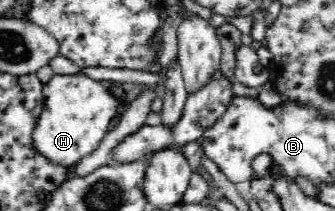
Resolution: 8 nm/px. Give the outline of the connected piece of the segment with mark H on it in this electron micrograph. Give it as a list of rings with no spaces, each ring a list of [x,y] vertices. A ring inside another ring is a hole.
[[[81,71],[69,75],[53,75],[43,86],[43,96],[45,108],[43,108],[42,118],[39,119],[34,135],[36,148],[40,154],[47,156],[55,164],[64,164],[72,168],[100,146],[103,138],[109,132],[111,122],[116,122],[122,111],[119,107],[121,95],[116,93],[108,82],[93,80],[87,74],[82,74]]]

